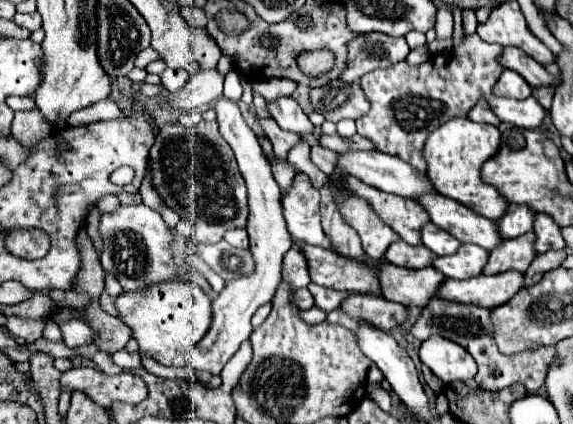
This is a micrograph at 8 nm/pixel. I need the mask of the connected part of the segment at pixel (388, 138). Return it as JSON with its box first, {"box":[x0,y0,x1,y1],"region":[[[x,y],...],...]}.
{"box":[356,33,546,173],"region":[[[474,33],[464,37],[464,41],[450,53],[432,55],[428,61],[420,65],[412,67],[406,61],[400,61],[392,67],[366,73],[364,77],[360,77],[360,87],[372,103],[372,109],[364,117],[356,119],[358,135],[370,139],[378,151],[396,155],[424,173],[426,161],[422,149],[428,133],[438,129],[448,119],[466,117],[468,111],[482,97],[490,103],[492,111],[498,115],[500,121],[512,123],[522,129],[540,127],[546,111],[536,99],[518,101],[496,97],[492,93],[494,83],[504,71],[504,67],[498,61],[500,53],[502,45],[490,45]]]}

